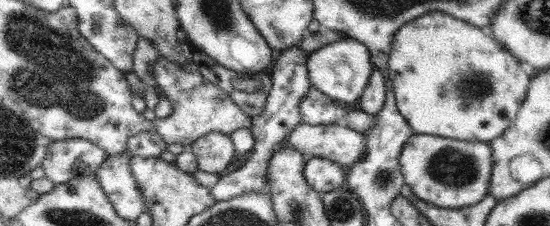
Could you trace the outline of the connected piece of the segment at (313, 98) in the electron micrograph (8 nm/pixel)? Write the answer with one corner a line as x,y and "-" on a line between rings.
310,87
306,96
302,98
299,109
302,115
302,123
312,126
338,124
347,113
344,107
336,104
336,100
314,87

